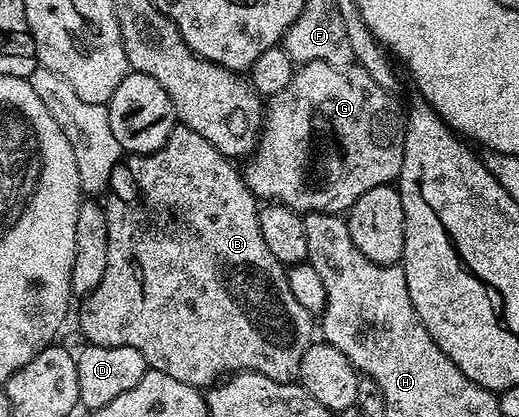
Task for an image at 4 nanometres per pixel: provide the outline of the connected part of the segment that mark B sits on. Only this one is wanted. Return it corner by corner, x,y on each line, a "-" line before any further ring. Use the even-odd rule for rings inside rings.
180,123
174,124
167,143
159,151
129,155
123,163
118,163
109,180
109,201
104,202
107,215
107,269
103,271
99,287
95,287
95,291
91,291
80,302
81,310
77,313
77,325
88,344
99,347
135,347
135,351
143,355
148,368
163,371
163,375
171,375
171,379
179,379
179,383
198,387
212,387
226,375
246,371
267,375
267,379
276,381
293,383
298,380
303,355
315,337
315,321
311,314
303,311
295,295
291,295
286,266
281,265
275,255
271,255
271,250
263,240
263,231
259,231
258,198
245,186
244,176
238,166
236,169
233,165
236,164
224,157
214,145
207,143
203,135
195,135
195,131

